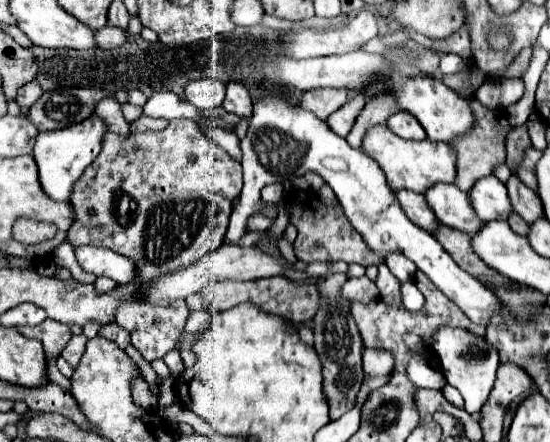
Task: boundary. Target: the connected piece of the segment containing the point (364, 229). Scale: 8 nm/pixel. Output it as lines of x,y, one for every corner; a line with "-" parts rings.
263,97
257,99
253,105
253,117
249,119
249,129
245,139
239,141
243,159
243,191
241,191
241,203
231,213
231,223
225,235
225,241
235,241
245,235
245,223
247,219
257,213
259,203
259,189
269,183
285,183
293,181
307,171
317,173
323,177
325,183
331,185
335,191
339,203
345,209
347,219
351,225
361,233
365,243
379,253
384,259
378,265
376,286
380,290
383,302
388,305
402,306
400,283
395,280
393,274
388,274
385,262
387,253
401,251
405,257
409,257
417,269
425,269
425,275
435,283
435,287
445,293
457,307
463,309
463,313
479,325
499,325
501,323
501,301
475,277
471,277
467,271
463,271
451,255
441,247
441,243
429,233
417,227
407,219
403,209
397,203
397,197
385,183
385,175
381,167
369,155
365,155
361,149
353,149
343,137
331,131
331,127
317,119
311,111
305,111
303,107
293,105
291,101
283,97

